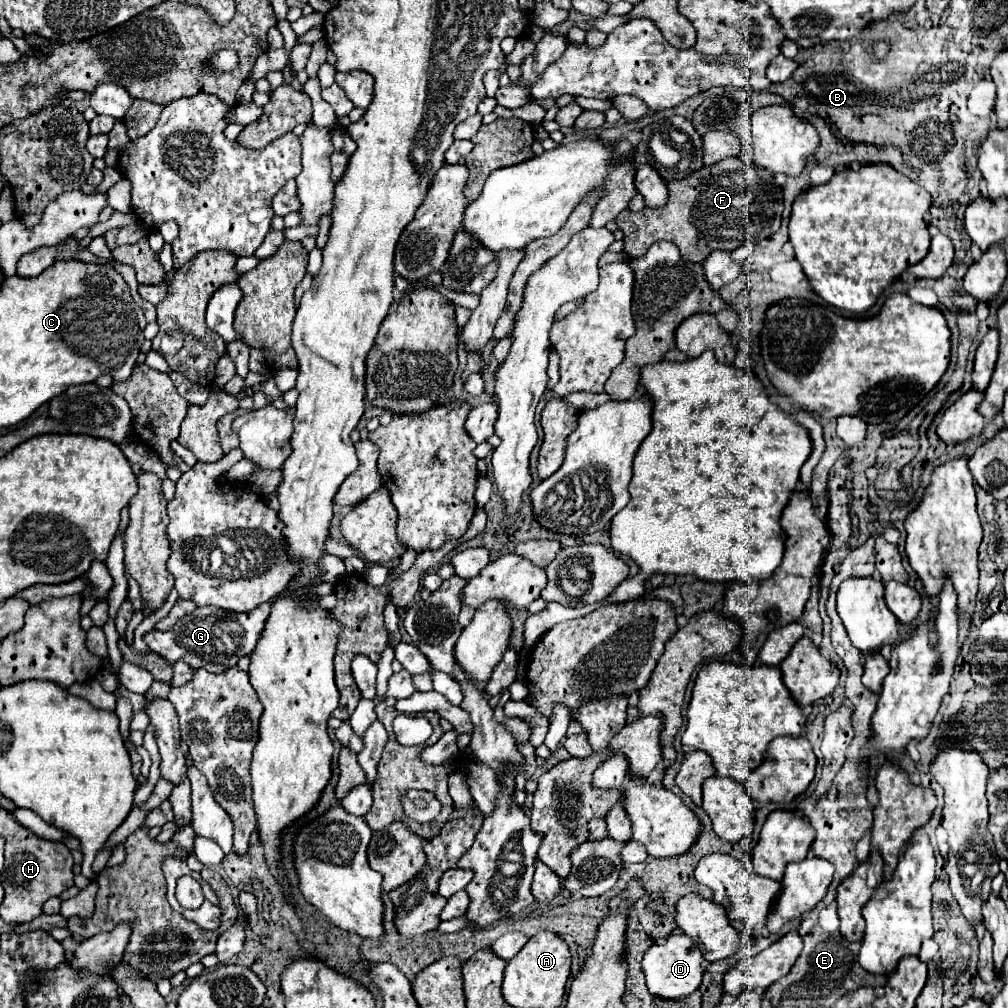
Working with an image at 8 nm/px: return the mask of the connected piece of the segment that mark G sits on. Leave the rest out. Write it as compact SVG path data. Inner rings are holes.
M279 595L260 604L258 608L250 612L228 612L216 606L202 606L184 616L184 620L178 620L170 630L150 630L144 640L148 648L168 662L184 660L192 668L204 668L212 674L222 674L228 668L234 668L238 664L240 656L250 656L258 638L262 636L264 622L270 614L270 606L278 600Z

